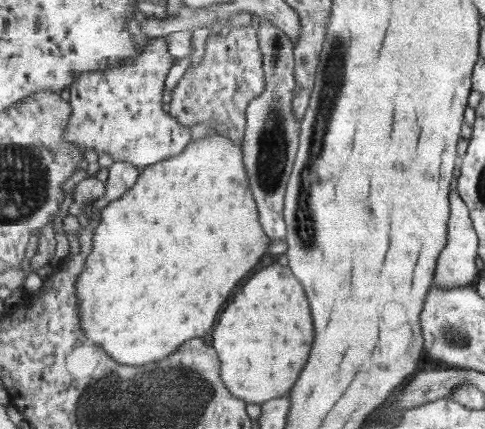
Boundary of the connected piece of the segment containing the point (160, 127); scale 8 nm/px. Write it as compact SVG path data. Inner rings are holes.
M166 37L150 39L135 57L119 62L116 68L105 71L93 70L91 73L85 72L77 76L67 92L73 112L69 126L65 130L65 141L75 143L84 151L94 149L97 153L107 153L114 162L128 162L139 169L160 164L170 157L183 153L192 144L191 131L169 112L165 113L163 107L165 81L176 61L167 43Z

